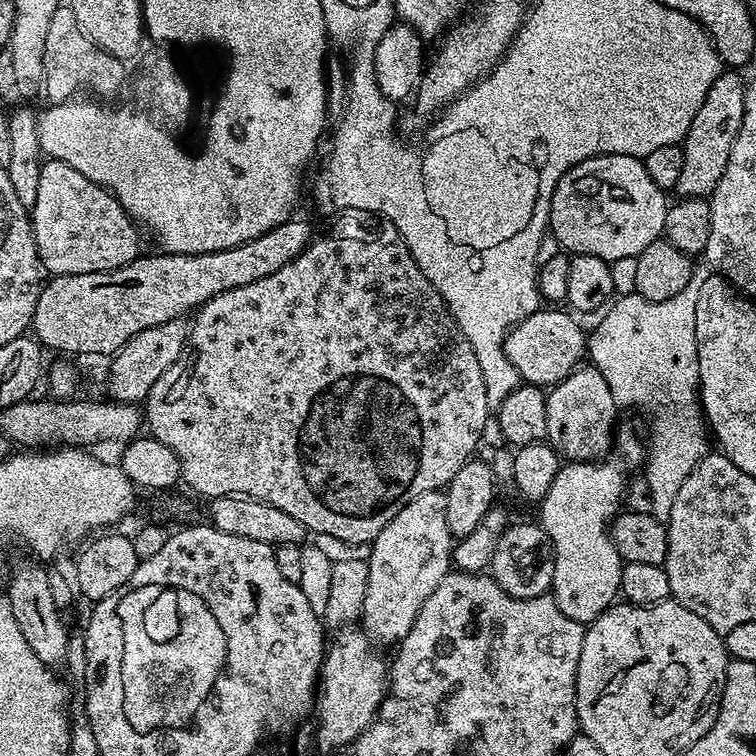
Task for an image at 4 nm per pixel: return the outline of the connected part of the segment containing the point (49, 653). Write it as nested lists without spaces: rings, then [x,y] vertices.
[[[27,559],[13,562],[6,595],[10,602],[10,610],[14,610],[14,622],[18,622],[22,638],[26,638],[26,646],[34,650],[34,654],[43,664],[55,666],[68,656],[68,628],[60,617],[60,608],[56,605],[56,592],[48,581],[47,570],[44,569],[47,567],[35,559]]]

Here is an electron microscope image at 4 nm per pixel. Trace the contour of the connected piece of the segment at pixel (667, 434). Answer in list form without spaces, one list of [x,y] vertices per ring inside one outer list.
[[[636,257],[618,258],[611,261],[611,265],[614,274],[614,293],[617,297],[624,297],[621,300],[613,299],[599,317],[601,320],[597,322],[596,329],[587,337],[586,356],[591,367],[596,368],[598,374],[602,374],[602,378],[606,378],[606,386],[610,386],[610,394],[614,394],[616,405],[621,409],[637,408],[642,415],[648,416],[652,444],[650,440],[646,448],[648,465],[644,468],[644,476],[648,479],[648,496],[652,499],[650,511],[657,520],[667,521],[670,510],[674,506],[674,498],[678,498],[678,490],[682,482],[686,482],[690,470],[694,470],[696,463],[710,452],[708,448],[710,432],[706,427],[706,417],[700,402],[698,342],[694,330],[698,294],[702,290],[702,282],[706,282],[706,278],[710,275],[710,269],[707,263],[697,263],[693,267],[690,282],[686,282],[686,286],[679,294],[674,294],[674,298],[666,302],[649,300],[642,302],[639,296],[633,294],[636,290],[638,271]]]

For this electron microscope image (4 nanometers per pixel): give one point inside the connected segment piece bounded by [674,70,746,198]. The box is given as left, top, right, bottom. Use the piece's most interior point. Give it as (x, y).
(707, 145)

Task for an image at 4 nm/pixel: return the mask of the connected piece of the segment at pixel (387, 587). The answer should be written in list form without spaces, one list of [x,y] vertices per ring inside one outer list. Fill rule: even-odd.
[[[443,491],[423,492],[414,498],[378,533],[367,549],[369,577],[362,615],[362,628],[377,645],[399,645],[418,618],[426,598],[438,590],[452,563],[454,538],[446,526],[446,498]]]

